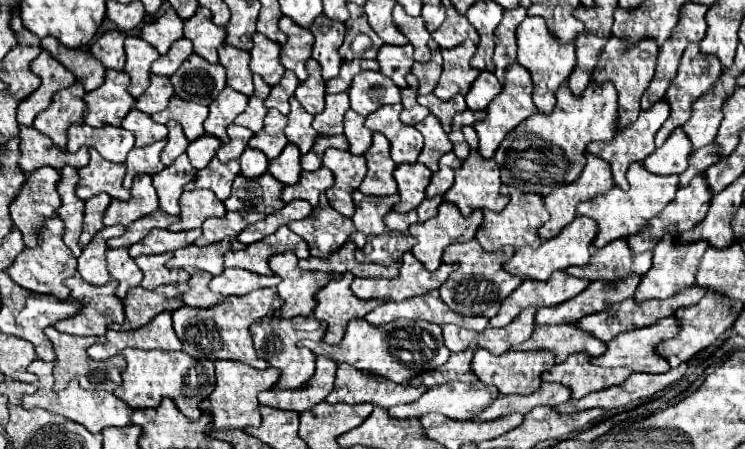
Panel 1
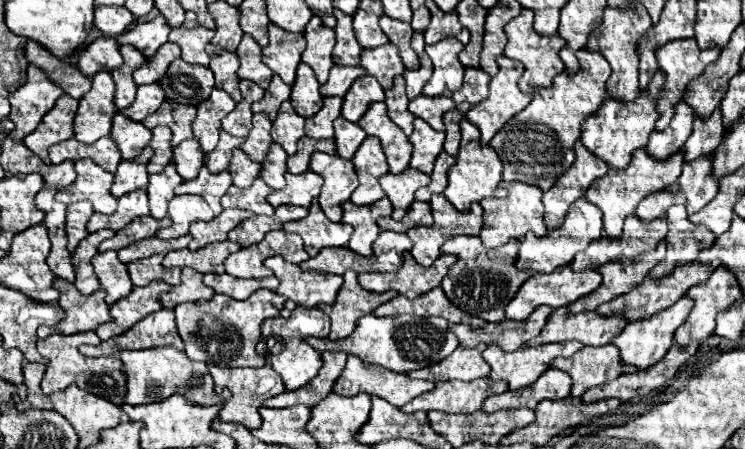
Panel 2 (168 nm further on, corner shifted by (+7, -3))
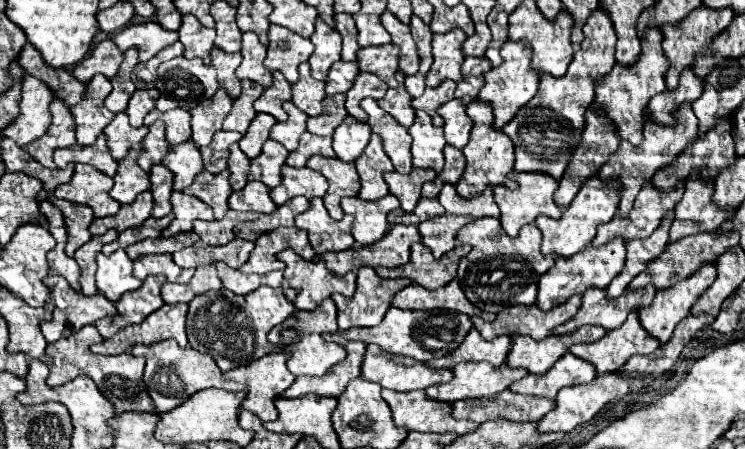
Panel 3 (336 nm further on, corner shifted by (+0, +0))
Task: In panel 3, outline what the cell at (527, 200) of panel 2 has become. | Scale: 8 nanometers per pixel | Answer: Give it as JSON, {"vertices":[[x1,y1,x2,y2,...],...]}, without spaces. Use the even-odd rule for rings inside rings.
{"vertices":[[512,171,510,179,514,179,518,183,516,189,506,189,504,185,498,185,494,189,494,199,496,199,496,203,498,203,500,211,502,211,500,223,502,223,504,231,510,237,516,237,520,227,526,225,526,223,532,223,538,215,548,215,552,219,560,217,562,211,554,203,554,191,558,189,558,181,556,179,552,179,546,173,518,173,518,171]]}

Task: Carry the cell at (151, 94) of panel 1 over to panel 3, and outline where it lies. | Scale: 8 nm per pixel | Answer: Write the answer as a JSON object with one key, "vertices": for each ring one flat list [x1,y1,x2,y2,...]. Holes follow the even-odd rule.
{"vertices":[[146,89,146,91,134,91,130,103,128,103,128,117,130,117,130,125,132,127,142,127,144,117,154,109,154,99,160,93,156,93,156,89]]}

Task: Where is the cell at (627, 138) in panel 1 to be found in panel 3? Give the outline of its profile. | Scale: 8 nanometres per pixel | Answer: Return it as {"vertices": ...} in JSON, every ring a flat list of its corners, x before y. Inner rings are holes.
{"vertices":[[658,27,646,29,646,33,640,39,642,53,634,65,620,65,616,63,610,73,606,73,602,79,596,81,596,105,606,111,608,117,616,123,616,131,622,139,628,139,632,145,638,145,642,141,642,119,644,109,652,95,660,93,660,89,666,89,664,73,668,69,668,59,662,51,662,31]]}

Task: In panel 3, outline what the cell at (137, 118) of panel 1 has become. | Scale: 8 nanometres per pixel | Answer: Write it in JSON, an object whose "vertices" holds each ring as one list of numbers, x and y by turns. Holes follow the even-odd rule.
{"vertices":[[120,113,120,115,114,115,114,119,106,125,104,129,104,135,106,135,106,145,110,149,110,155,120,161,120,157,124,157,128,153,128,149,136,143,140,143,144,137,146,137,148,129,146,127,140,127,140,129,134,129,130,123,128,123,128,115,126,113]]}

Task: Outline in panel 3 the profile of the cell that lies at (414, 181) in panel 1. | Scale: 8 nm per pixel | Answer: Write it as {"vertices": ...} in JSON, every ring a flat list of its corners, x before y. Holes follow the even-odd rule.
{"vertices":[[412,169,408,175,400,175,396,171,384,173,384,179,390,187,390,193,400,199,400,205,404,211,414,211,418,199,420,199,420,189,426,181,432,181,436,173,432,169]]}

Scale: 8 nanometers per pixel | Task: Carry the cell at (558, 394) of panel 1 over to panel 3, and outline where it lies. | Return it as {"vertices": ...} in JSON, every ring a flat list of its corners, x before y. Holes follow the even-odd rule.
{"vertices":[[572,353,560,357,546,373,542,375,526,375,524,379,510,385,512,391,524,395,538,395,538,397,556,397,562,387,588,383,596,377,596,367]]}

